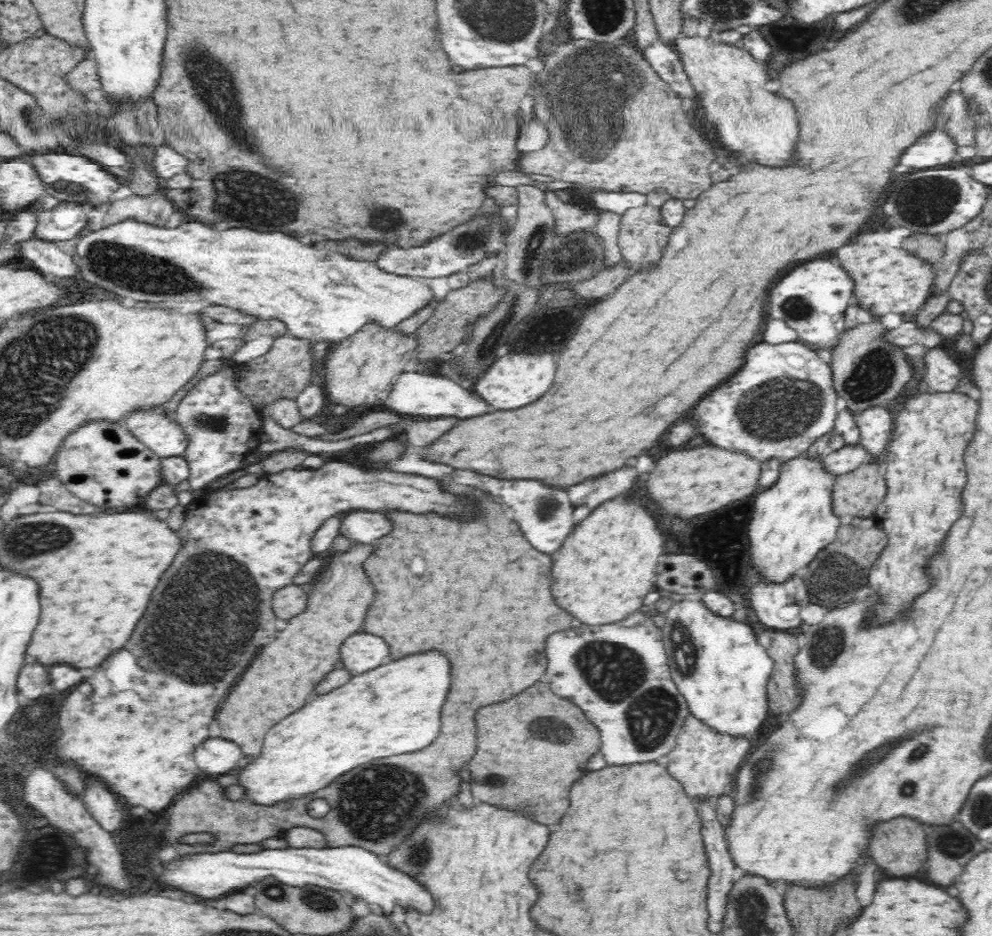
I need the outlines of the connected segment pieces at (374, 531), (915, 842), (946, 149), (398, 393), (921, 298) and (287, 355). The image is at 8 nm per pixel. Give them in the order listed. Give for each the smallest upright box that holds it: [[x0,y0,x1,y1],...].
[[339,510,388,544],[872,820,928,874],[900,129,959,170],[381,372,493,419],[834,244,936,316],[234,333,312,410]]

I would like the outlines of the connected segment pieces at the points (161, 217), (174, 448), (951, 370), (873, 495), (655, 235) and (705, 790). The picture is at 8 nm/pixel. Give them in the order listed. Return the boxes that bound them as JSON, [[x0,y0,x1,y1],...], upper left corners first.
[[102,192,175,226],[122,406,187,458],[923,347,961,392],[833,463,887,519],[618,188,672,270],[667,715,750,800]]

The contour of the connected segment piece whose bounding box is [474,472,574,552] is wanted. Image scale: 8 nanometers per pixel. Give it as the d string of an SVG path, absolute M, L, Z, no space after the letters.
M474 472L474 478L482 482L486 492L494 496L498 502L508 506L512 510L512 518L518 522L520 530L528 538L528 542L542 550L542 552L554 552L556 548L564 542L564 538L571 532L574 526L572 520L572 502L568 498L566 490L546 486L542 480L502 480L502 478L492 478Z

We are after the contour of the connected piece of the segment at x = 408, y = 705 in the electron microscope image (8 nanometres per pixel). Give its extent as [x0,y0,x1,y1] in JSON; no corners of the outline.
[236,650,452,804]

